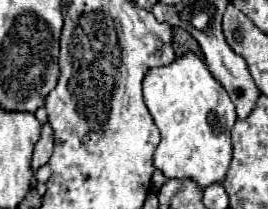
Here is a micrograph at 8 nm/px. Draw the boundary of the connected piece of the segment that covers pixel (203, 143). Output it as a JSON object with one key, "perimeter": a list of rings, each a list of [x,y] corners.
{"perimeter":[[[186,52],[180,58],[176,58],[172,64],[150,68],[142,80],[144,90],[144,102],[160,130],[160,144],[154,152],[154,166],[164,172],[166,178],[182,178],[190,176],[206,188],[206,184],[212,184],[214,180],[222,182],[226,176],[226,168],[232,160],[232,144],[230,144],[230,130],[236,122],[236,112],[230,96],[226,90],[210,76],[206,64],[194,54]]]}

